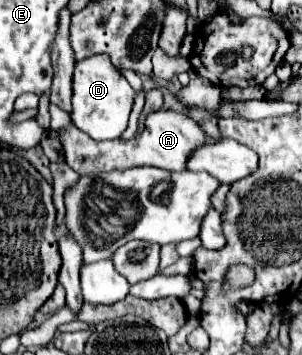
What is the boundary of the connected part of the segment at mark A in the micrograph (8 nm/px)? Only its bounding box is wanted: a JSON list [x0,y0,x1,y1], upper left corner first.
[50,105,208,175]

